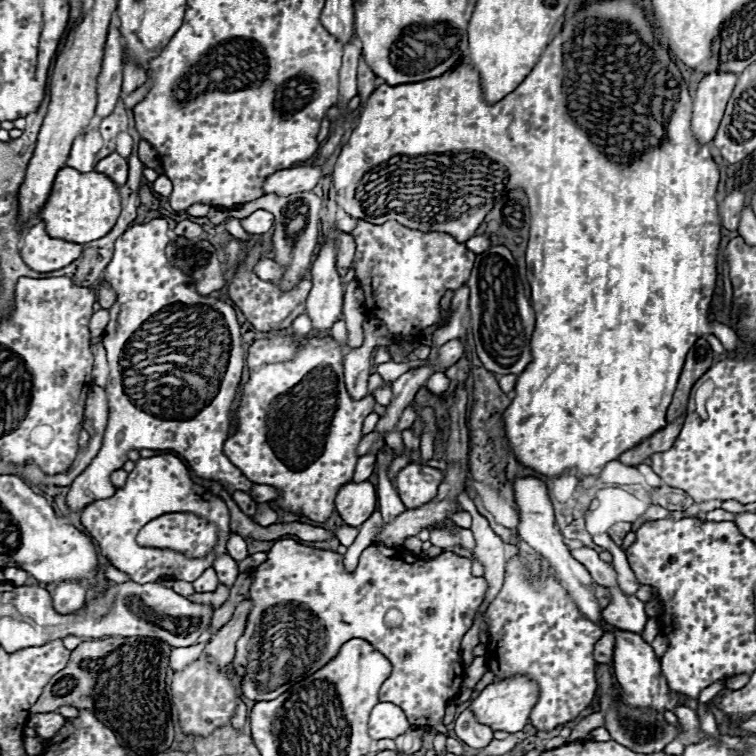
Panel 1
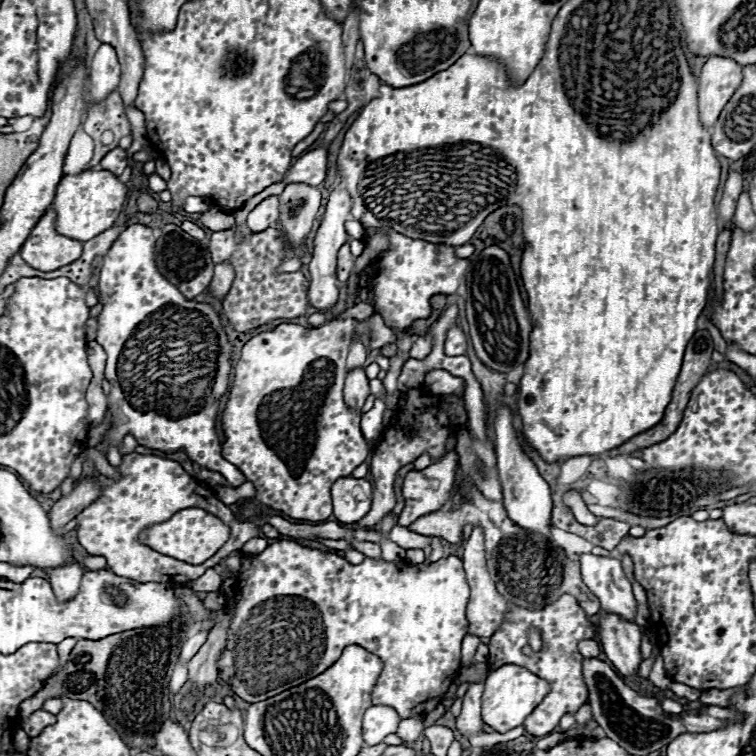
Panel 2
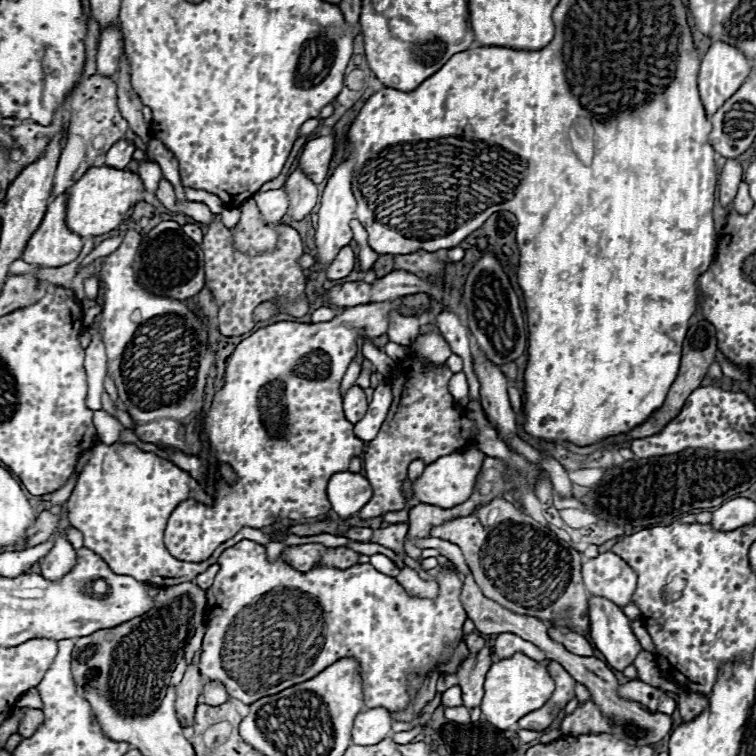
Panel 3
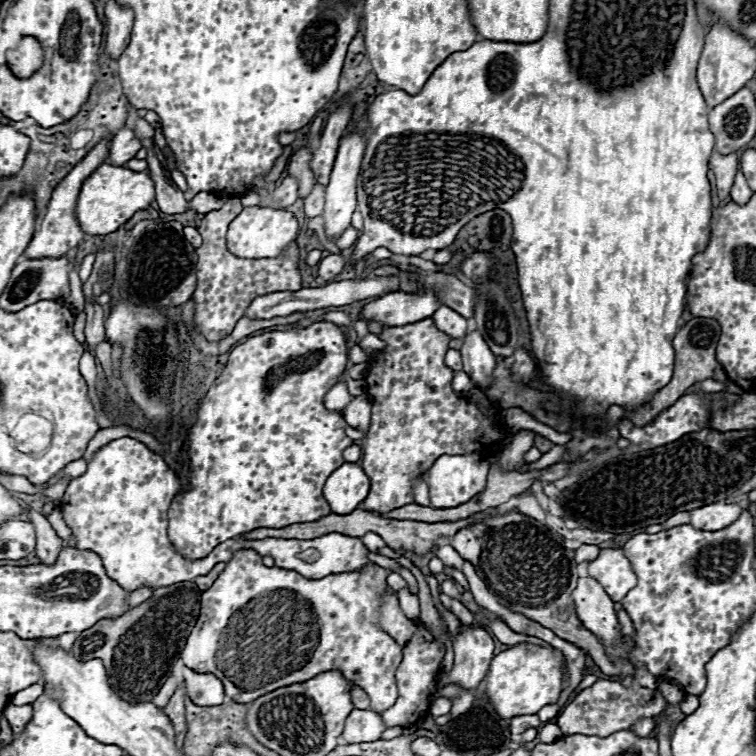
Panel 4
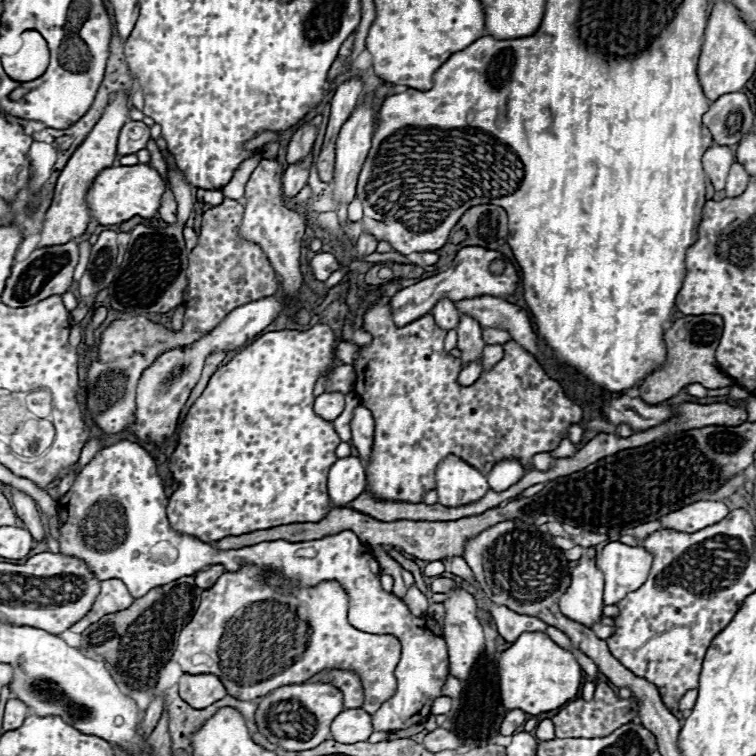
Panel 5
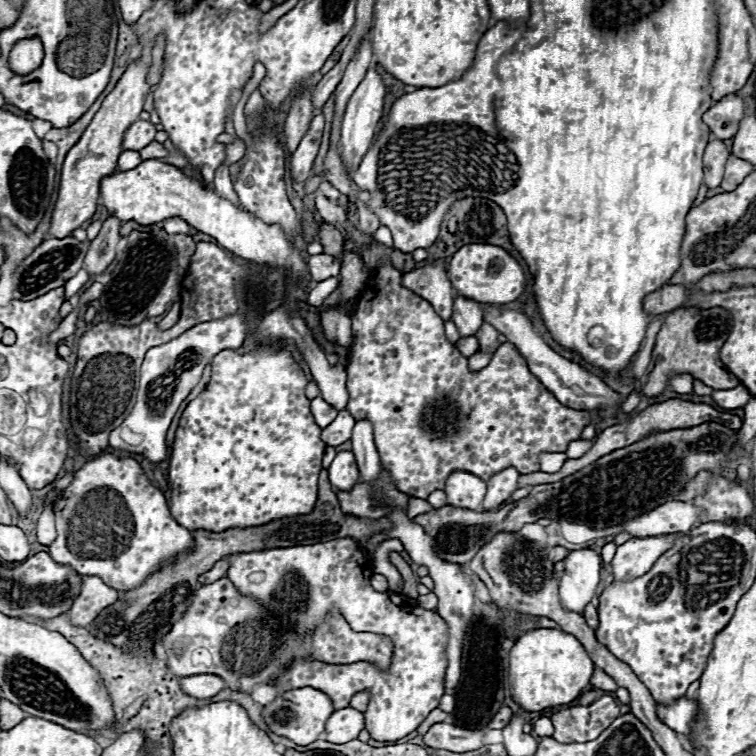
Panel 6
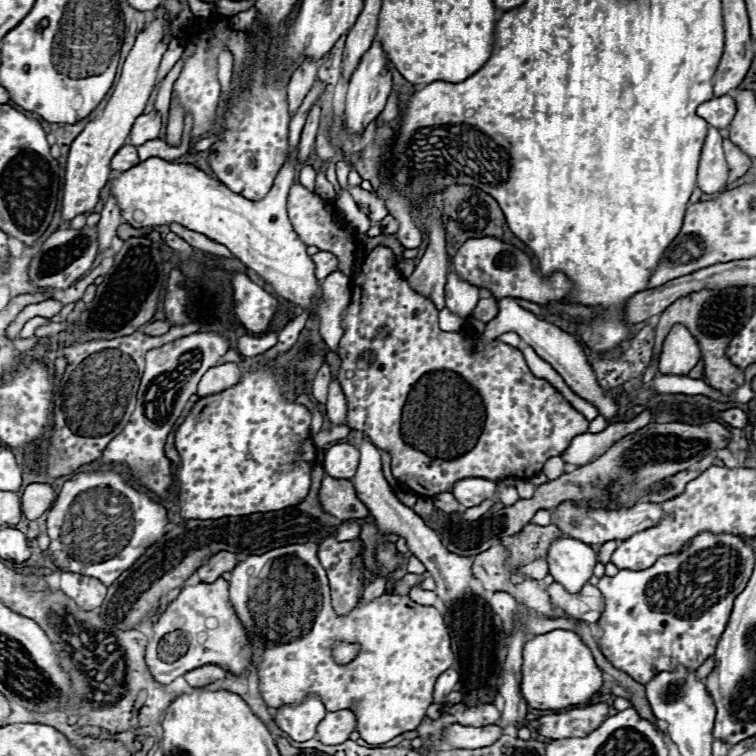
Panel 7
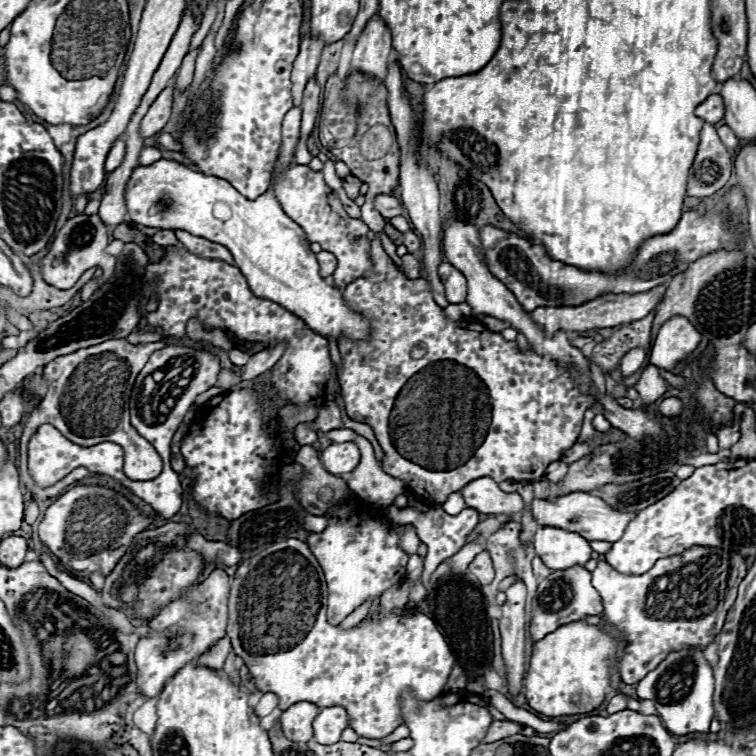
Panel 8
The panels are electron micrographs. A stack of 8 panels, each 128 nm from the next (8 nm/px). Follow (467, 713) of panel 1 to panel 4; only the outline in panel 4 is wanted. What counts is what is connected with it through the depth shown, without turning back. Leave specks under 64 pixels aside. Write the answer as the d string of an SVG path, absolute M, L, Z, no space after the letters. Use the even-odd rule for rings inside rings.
M462 626L462 630L458 634L452 634L452 648L454 648L454 668L450 674L442 674L438 680L438 686L442 688L444 684L458 684L466 690L474 690L480 680L484 678L484 674L488 672L488 666L490 666L490 660L494 656L494 640L492 636L480 628L480 626Z

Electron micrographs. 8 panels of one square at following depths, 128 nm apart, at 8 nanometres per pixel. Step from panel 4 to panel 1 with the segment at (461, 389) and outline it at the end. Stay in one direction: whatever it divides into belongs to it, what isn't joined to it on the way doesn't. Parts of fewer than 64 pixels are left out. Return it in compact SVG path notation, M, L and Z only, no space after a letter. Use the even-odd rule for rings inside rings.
M434 372L434 374L428 378L426 386L428 386L428 390L430 390L432 394L442 394L442 392L446 392L446 390L448 390L450 380L446 378L446 374L444 374L444 372Z

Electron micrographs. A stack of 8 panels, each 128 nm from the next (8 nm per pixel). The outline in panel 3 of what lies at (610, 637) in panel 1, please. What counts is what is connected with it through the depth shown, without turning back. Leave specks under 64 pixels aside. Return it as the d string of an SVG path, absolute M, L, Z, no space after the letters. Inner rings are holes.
M550 628L548 630L548 636L554 640L554 642L560 642L568 652L572 654L580 654L580 656L592 656L594 650L590 646L590 642L580 636L580 634L574 634L574 632L568 632L568 634L562 634L558 628Z

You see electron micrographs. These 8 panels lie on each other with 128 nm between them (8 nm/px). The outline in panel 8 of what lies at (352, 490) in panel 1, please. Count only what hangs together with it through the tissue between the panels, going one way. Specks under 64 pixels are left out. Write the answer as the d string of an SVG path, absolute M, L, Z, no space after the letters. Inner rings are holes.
M344 442L344 444L330 444L324 452L322 452L322 460L324 466L330 474L348 474L356 468L356 464L360 462L360 450L354 442Z

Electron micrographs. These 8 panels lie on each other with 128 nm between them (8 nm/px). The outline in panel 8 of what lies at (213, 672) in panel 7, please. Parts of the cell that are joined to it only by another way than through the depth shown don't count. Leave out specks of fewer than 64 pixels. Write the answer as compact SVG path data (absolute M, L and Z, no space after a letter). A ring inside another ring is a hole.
M224 636L224 638L222 638L220 642L216 642L208 652L204 652L200 658L196 658L196 664L198 664L198 666L212 668L212 670L220 670L230 650L232 650L232 646L230 646L230 638Z

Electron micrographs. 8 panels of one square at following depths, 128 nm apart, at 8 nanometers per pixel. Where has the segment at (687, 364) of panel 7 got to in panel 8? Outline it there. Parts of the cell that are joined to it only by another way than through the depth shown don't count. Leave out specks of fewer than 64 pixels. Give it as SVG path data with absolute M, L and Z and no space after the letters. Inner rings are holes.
M672 316L656 334L656 340L650 348L650 364L672 370L678 362L692 354L698 342L700 332L684 316Z

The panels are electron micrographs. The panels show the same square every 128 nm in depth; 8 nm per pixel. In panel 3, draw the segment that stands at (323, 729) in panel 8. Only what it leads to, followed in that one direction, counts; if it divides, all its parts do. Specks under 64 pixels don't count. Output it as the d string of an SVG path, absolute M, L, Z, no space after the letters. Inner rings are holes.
M370 708L356 716L352 728L352 744L372 746L390 734L392 718L384 708Z

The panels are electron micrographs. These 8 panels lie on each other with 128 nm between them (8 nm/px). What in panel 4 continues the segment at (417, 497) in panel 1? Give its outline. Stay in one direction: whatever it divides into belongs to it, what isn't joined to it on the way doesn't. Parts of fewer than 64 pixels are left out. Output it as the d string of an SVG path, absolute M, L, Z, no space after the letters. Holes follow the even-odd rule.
M444 454L444 456L440 456L434 462L434 466L424 474L424 480L430 486L432 506L460 506L460 504L472 500L476 494L480 494L480 490L484 490L488 470L490 470L490 462L486 458L482 458L480 454L468 454L468 456ZM368 532L368 534L362 538L362 542L364 542L366 548L368 548L370 552L374 552L374 554L378 554L378 550L386 546L386 542L384 542L378 534L372 534L372 532Z

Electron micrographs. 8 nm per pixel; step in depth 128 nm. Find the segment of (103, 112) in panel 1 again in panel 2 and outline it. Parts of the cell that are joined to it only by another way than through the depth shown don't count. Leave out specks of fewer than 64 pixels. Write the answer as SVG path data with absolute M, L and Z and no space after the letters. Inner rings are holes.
M102 44L94 58L92 58L92 74L90 80L94 84L92 96L94 102L104 100L112 90L116 90L118 80L120 80L120 64L116 58L116 52L110 44Z

